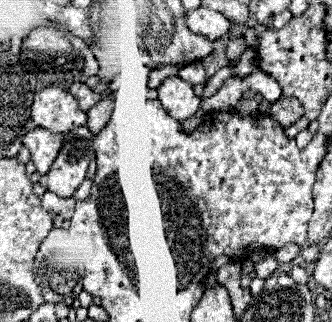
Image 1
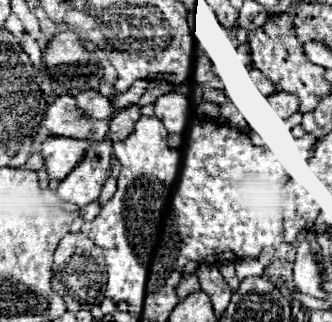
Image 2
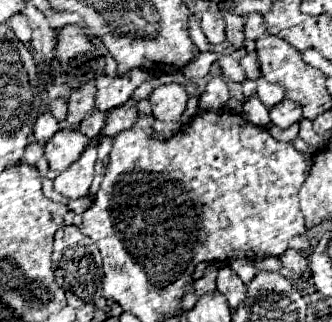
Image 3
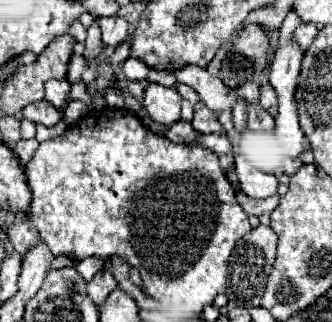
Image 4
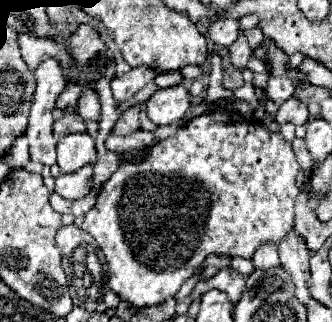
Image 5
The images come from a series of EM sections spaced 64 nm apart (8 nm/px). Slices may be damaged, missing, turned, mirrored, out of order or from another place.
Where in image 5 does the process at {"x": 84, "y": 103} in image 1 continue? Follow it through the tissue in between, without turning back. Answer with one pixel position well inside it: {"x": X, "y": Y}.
{"x": 72, "y": 123}

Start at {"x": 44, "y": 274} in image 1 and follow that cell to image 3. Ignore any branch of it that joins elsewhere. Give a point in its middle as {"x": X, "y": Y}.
{"x": 78, "y": 264}

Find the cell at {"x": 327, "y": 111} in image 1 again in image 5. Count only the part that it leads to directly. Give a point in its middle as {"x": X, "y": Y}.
{"x": 321, "y": 139}

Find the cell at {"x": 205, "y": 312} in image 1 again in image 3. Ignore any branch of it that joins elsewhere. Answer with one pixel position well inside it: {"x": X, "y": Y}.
{"x": 212, "y": 320}

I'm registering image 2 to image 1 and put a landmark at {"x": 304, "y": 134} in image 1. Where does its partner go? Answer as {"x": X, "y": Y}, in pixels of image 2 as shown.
{"x": 296, "y": 127}

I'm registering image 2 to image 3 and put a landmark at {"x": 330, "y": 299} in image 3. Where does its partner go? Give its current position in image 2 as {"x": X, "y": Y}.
{"x": 312, "y": 304}

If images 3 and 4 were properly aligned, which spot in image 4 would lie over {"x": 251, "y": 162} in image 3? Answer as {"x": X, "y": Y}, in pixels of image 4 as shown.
{"x": 80, "y": 162}

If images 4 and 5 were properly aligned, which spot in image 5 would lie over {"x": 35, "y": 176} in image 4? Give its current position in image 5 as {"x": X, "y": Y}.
{"x": 296, "y": 176}

